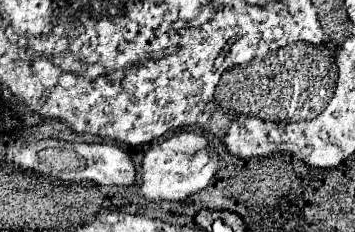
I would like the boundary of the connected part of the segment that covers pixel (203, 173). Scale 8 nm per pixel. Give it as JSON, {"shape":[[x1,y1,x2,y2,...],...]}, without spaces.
{"shape":[[178,132,164,142,150,144,144,152,144,160,140,166,140,186,138,196,152,200,184,200,190,194,198,192,198,188,206,188,212,176,218,170,218,158,208,148,208,140,202,132]]}

